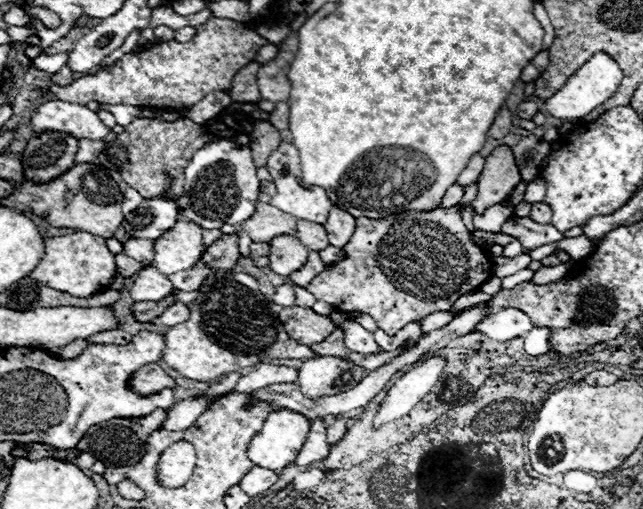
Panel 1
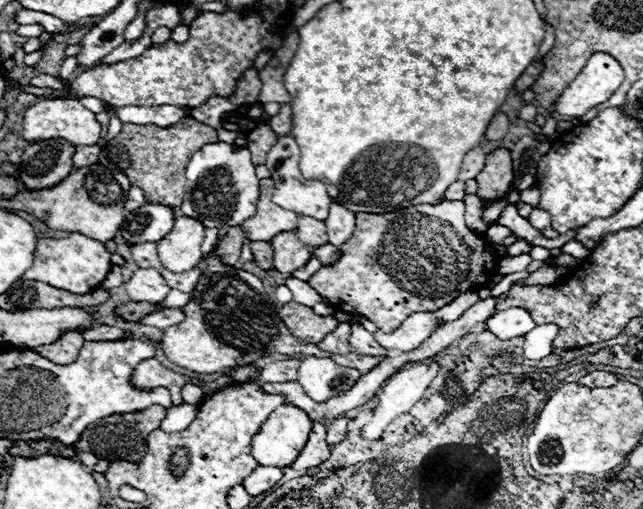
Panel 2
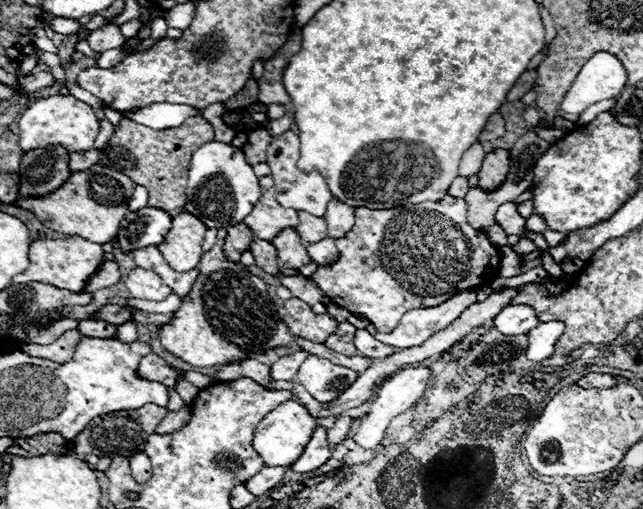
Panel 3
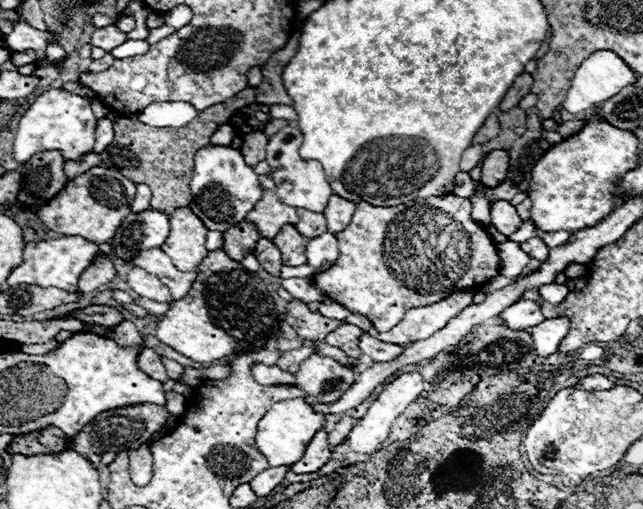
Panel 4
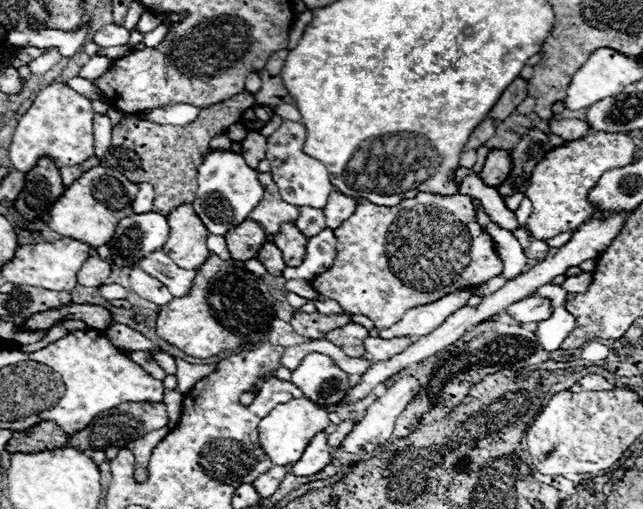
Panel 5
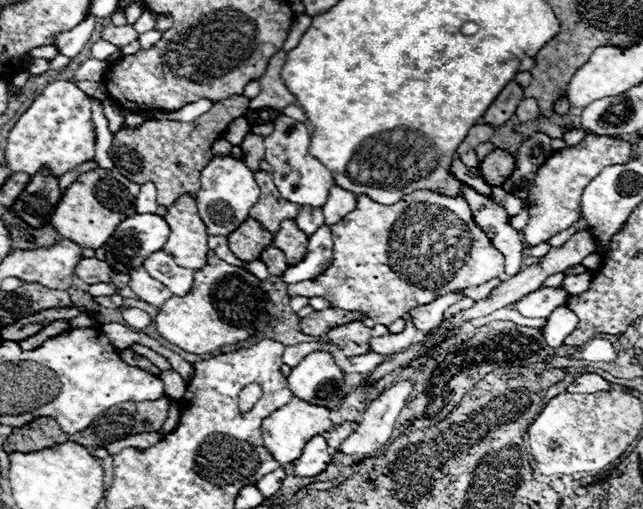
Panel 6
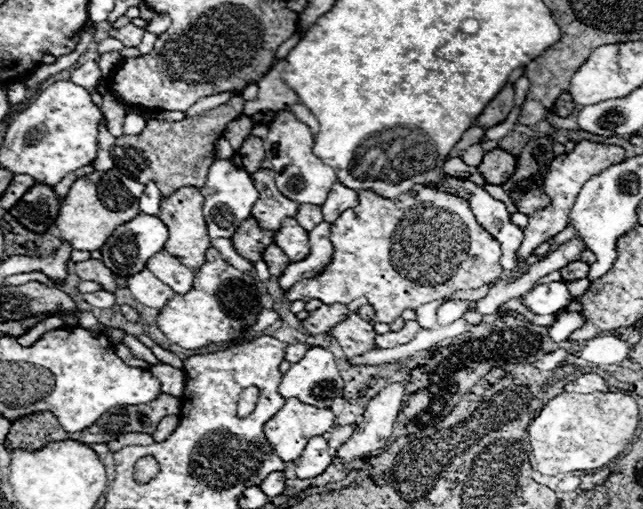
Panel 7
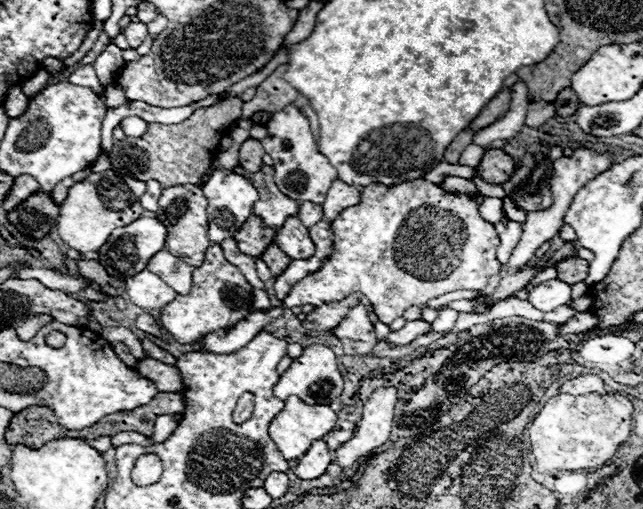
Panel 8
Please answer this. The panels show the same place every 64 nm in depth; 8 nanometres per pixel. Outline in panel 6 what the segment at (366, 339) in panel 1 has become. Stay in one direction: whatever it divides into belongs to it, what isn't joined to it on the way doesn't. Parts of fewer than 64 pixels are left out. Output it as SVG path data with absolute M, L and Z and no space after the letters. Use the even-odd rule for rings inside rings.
M408 322L408 328L400 334L386 334L370 340L370 350L374 350L376 354L396 354L398 350L404 350L414 342L418 342L418 330Z

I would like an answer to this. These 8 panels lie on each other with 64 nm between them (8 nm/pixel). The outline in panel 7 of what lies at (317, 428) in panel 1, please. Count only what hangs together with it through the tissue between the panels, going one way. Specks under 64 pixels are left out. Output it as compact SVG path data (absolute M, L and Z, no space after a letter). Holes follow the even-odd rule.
M316 436L312 440L308 440L306 450L302 452L300 460L296 460L296 476L298 478L314 478L318 474L322 474L328 464L332 462L332 456L328 454L328 444L322 436Z

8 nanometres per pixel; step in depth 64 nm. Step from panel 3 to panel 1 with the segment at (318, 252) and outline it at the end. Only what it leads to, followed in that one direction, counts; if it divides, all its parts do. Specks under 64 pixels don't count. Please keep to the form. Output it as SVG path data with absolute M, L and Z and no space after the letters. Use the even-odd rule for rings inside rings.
M329 245L328 248L324 248L324 250L320 252L320 258L324 260L324 264L334 264L334 262L340 262L340 260L344 258L344 250Z

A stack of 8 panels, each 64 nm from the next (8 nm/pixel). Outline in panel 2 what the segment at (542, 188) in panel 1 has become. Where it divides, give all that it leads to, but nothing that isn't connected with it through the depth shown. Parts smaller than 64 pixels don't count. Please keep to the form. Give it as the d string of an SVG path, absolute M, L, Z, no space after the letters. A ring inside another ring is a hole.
M532 186L532 188L528 188L528 190L522 190L522 192L520 192L520 200L526 202L526 204L532 204L532 206L536 208L538 202L540 202L540 188L538 188L538 186Z

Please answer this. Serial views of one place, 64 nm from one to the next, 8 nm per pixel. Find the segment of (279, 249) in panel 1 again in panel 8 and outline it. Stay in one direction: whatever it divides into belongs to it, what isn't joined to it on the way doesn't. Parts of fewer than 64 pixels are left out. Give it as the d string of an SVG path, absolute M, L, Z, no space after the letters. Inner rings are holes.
M290 216L284 222L284 228L276 230L274 240L292 260L304 260L314 254L314 242L310 240L308 228L296 216Z

